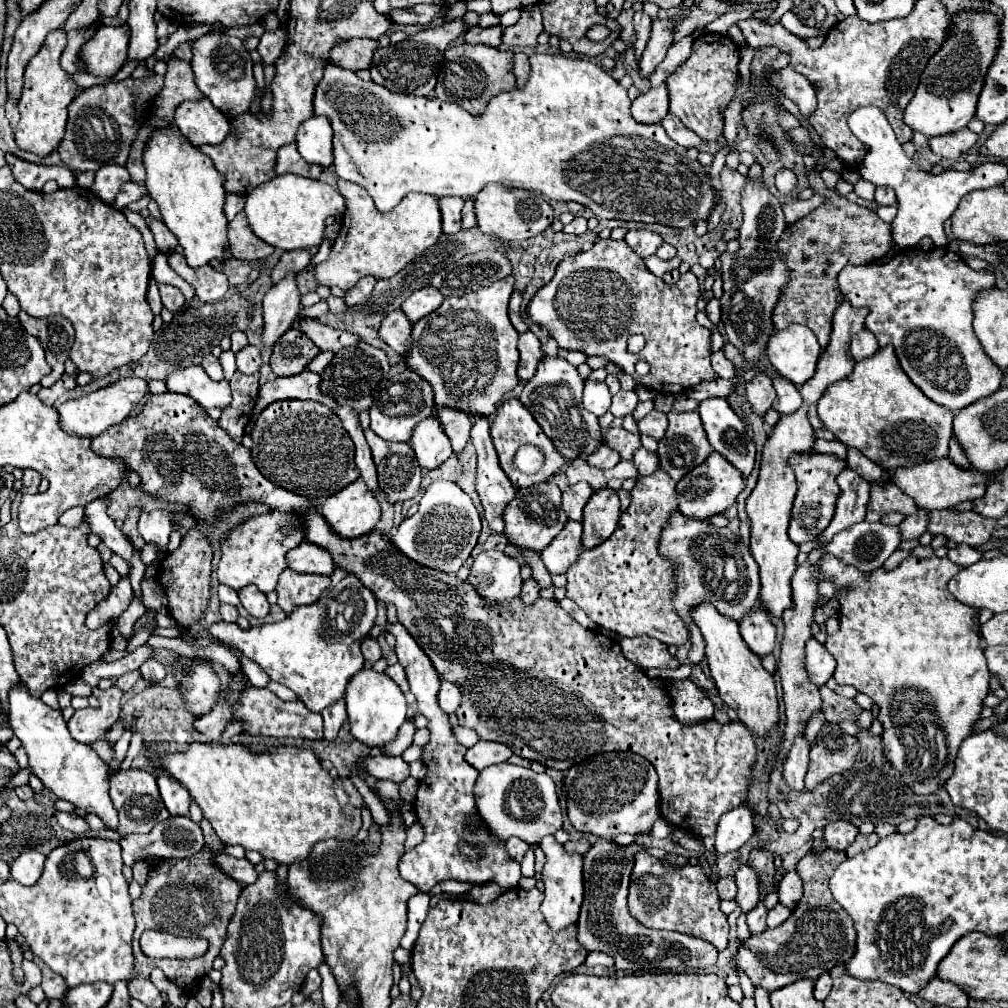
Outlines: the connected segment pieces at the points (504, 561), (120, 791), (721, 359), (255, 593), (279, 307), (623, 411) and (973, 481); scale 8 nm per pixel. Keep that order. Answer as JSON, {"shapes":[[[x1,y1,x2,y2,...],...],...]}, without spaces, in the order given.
{"shapes":[[[487,550,475,558,467,580,489,602,503,602,519,596,523,584,519,570,519,562,505,552]],[[121,770,121,772,115,772,111,776,111,790,109,790,109,796,111,796,111,802,119,814,119,828,123,830,121,836,127,836,127,834,133,834,133,832,151,832,155,824,163,822,169,818,169,812,167,808,163,806,163,800,159,796,159,790,157,790,157,782,155,782,155,776,145,772,145,770]],[[723,350,713,352,711,364,713,364,713,370,719,374,719,378,733,378,735,376,735,366,725,358]],[[247,586,239,592,239,598,241,598,241,604,243,608,255,616,255,618,265,618,269,614,269,602,267,602,267,596,263,592,257,590,257,586]],[[289,274,287,278,279,280,269,288,263,298,263,342,265,346,273,346,279,336,291,328,295,318,299,316,299,288,297,288,297,274]],[[621,390,619,394,613,396,611,412,613,412,613,416,627,416,627,414,631,414,635,410,637,402,639,402,639,398,637,398,637,394,633,390,631,392]],[[949,458,923,462,911,468,891,470,889,474,895,486,899,486,907,496,911,496,919,508,927,508,927,510,945,510,945,508,953,508,959,502,981,498,985,494,985,484,989,480,989,476,983,472,959,470]]]}

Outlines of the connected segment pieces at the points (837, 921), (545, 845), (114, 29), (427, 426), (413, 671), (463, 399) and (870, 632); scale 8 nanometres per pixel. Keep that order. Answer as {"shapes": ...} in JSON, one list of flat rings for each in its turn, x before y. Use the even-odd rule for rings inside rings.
{"shapes":[[[825,850,821,854,805,854,797,862,797,874,803,880,803,898,793,914,773,930,765,930,759,936,751,936,739,946,735,954,737,968,743,968,753,984,763,986,767,992,783,988,795,980,811,978,817,980,819,974,829,972,835,966,845,964,855,952,855,928,851,916,833,900,829,892,829,878,833,870,847,858,847,852]],[[553,836,543,838,539,846,547,856,545,868,541,872,541,880,545,884,545,892,543,892,545,900,541,904,541,912,545,914,553,930,563,930,575,924,579,918,579,908,583,902,583,854,565,852,563,844,559,844]],[[99,26,95,38,83,46,81,60,93,76,115,76,127,60,129,26]],[[435,412,415,426,409,444,415,450,421,468,429,470,441,466,453,454,451,442,447,440,447,434,443,432,443,426]],[[387,622,385,628,395,636,395,652,399,656,399,662,405,666,407,680,411,684,411,692,417,698,419,712,429,720,429,742,423,746,423,762,427,764,427,774,419,782,417,800,415,800,415,812,419,816,419,822,425,830,425,840,415,850,405,852,405,856,399,862,401,876,413,882,421,892,429,892,435,884,445,880,457,880,457,882,497,882,503,890,517,888,521,872,517,862,507,862,507,850,505,844,499,846,495,838,487,834,487,828,483,822,479,822,479,816,475,814,475,802,473,802,473,786,479,776,479,772,465,762,465,750,457,744,449,718,439,710,435,702,435,694,439,692,439,676,433,672,431,660,427,654,419,648,419,644,413,640,413,636,399,624],[459,838,467,838,469,842,475,842,479,846,487,846,487,854,479,862,465,862,465,858,459,854,457,842]],[[507,276,477,292,445,298,439,310,413,324,413,346,407,366,431,384,439,408,455,406,471,416,493,416,503,396,519,384,519,332,507,316,513,284,515,278]],[[825,554,817,564,821,580,835,582,839,602,839,632,827,638,825,648,837,660,833,678,837,684,851,684,857,692,873,698,883,724,883,748,887,760,903,774,915,794,933,794,947,782,961,742,979,720,983,698,989,694,989,670,985,662,985,638,979,634,979,610,957,602,947,590,947,582,963,570,949,558,905,558,897,568,877,568,869,578,855,566,843,564,833,554]]]}

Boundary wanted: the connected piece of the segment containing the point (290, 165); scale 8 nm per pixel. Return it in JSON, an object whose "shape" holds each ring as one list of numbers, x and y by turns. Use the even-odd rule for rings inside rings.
{"shape":[[291,142,277,152,277,174,299,174,307,178,319,178,323,168,319,164,307,164,307,160,301,158,297,144]]}

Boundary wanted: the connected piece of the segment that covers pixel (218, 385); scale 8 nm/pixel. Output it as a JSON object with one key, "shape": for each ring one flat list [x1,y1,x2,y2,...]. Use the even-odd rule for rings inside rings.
{"shape":[[187,366,165,380,167,388,177,394,191,396,203,408,225,408,231,404,231,388,227,380,215,382,201,366]]}

